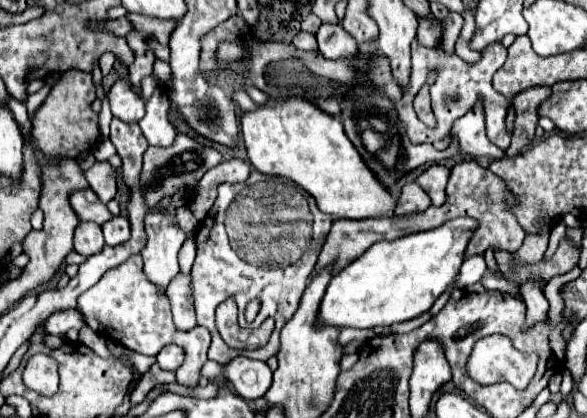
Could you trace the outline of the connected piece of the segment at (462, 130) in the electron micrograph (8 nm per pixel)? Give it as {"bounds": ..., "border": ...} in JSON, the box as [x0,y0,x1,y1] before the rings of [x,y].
{"bounds":[434,101,504,159],"border":[[[478,101],[478,105],[474,105],[474,109],[470,113],[466,113],[464,117],[460,117],[452,129],[450,129],[450,137],[446,137],[446,141],[438,141],[434,143],[434,147],[438,151],[448,149],[452,143],[452,137],[458,139],[460,143],[460,153],[464,155],[474,155],[474,157],[490,157],[490,159],[500,159],[504,153],[502,149],[498,149],[494,143],[488,141],[486,137],[486,125],[484,125],[484,109],[482,109],[482,101]]]}

